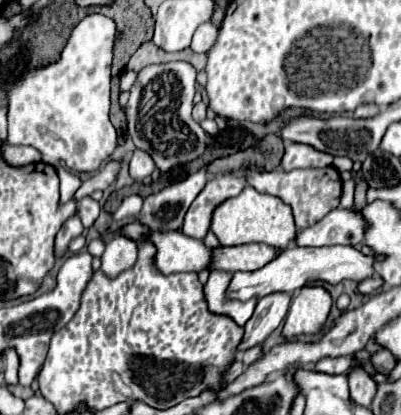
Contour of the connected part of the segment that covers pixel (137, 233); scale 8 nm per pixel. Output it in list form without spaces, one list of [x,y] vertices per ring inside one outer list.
[[[135,221],[135,223],[127,225],[121,233],[123,233],[125,237],[129,237],[129,239],[137,241],[137,243],[143,243],[143,235],[147,235],[147,227],[143,227],[139,221]]]

